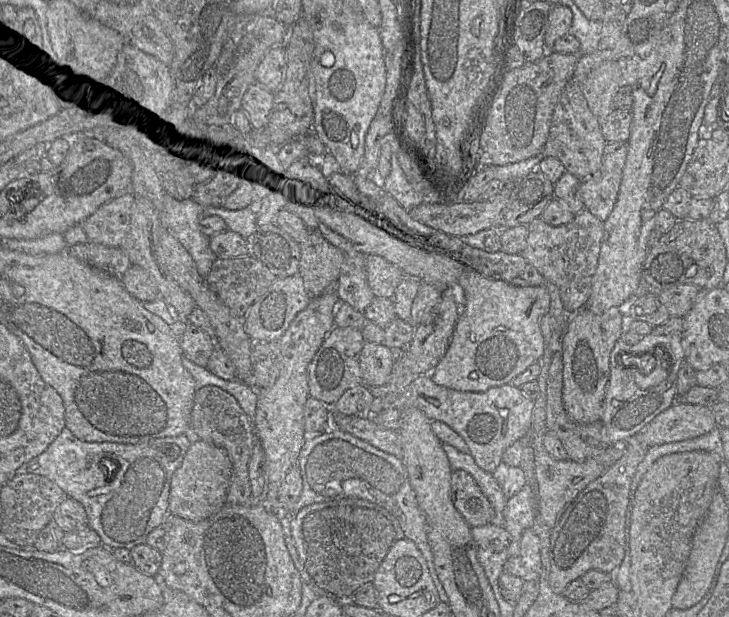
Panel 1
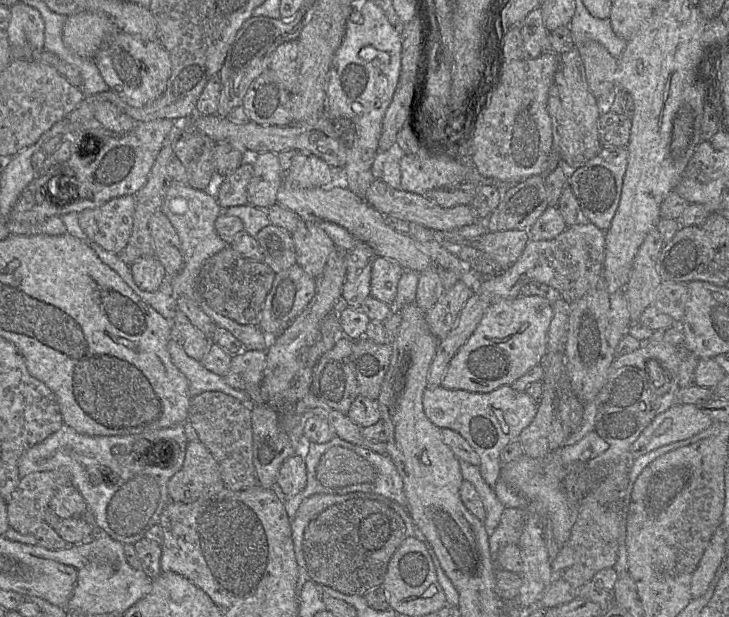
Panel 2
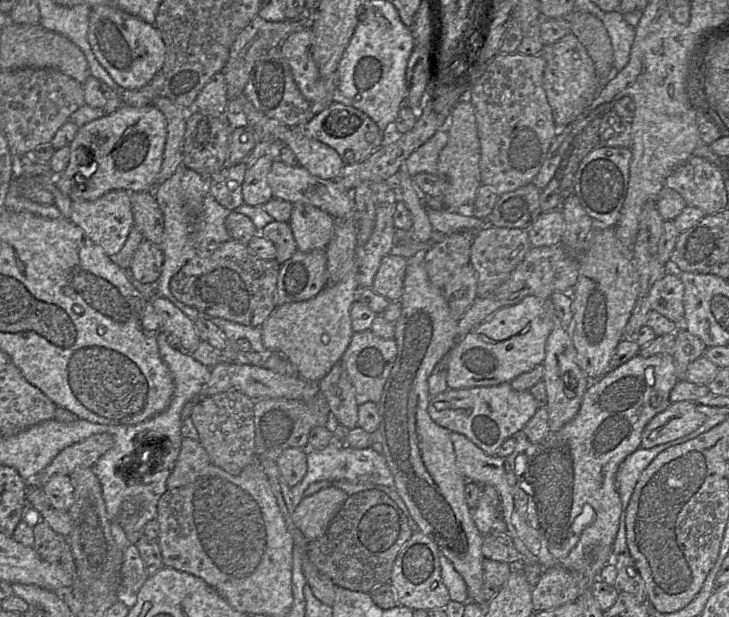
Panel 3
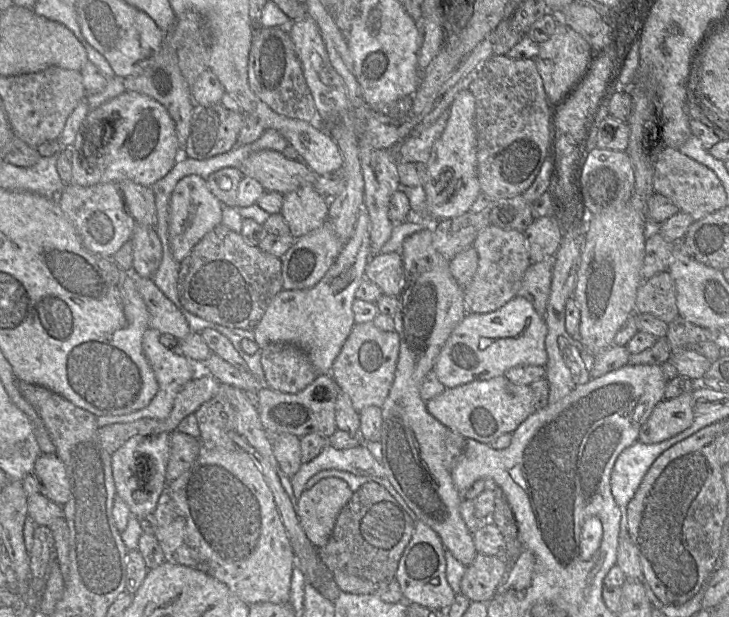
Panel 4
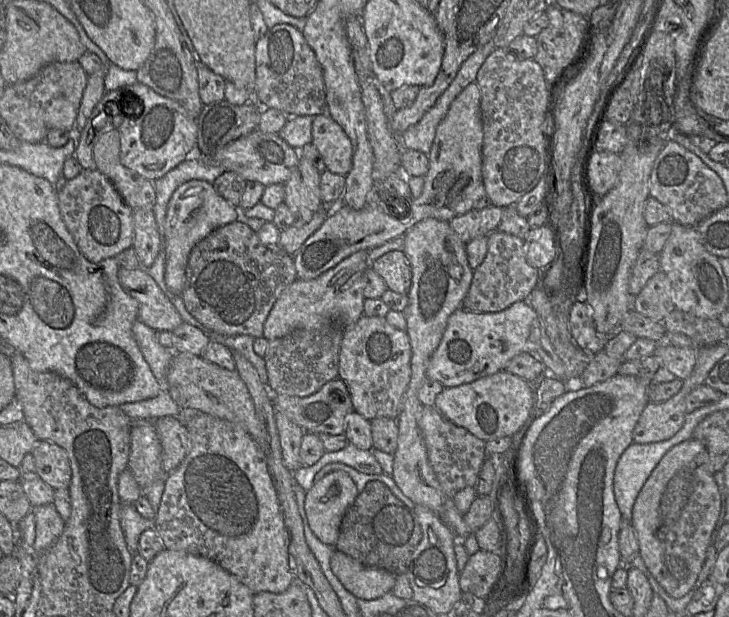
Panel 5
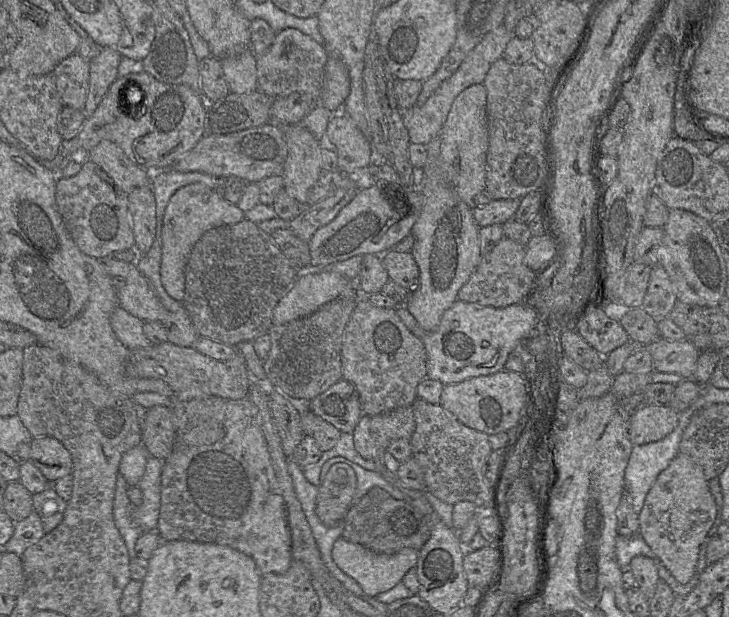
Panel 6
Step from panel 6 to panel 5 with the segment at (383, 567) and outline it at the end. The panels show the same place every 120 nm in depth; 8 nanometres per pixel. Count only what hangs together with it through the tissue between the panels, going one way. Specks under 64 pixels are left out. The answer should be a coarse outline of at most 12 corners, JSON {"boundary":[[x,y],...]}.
{"boundary":[[333,550],[330,566],[358,599],[392,590],[396,574]]}

